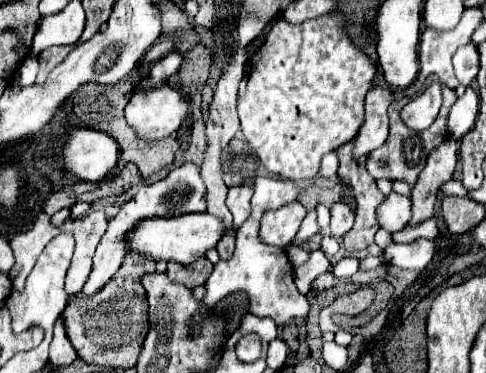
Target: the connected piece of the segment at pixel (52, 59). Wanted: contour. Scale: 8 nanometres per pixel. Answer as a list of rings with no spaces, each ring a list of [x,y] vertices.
[[[66,45],[66,47],[60,47],[60,49],[46,49],[38,55],[38,61],[40,61],[40,71],[38,71],[38,77],[36,77],[36,85],[42,85],[46,81],[46,77],[50,75],[50,71],[60,63],[64,61],[64,57],[72,51],[74,45]]]

